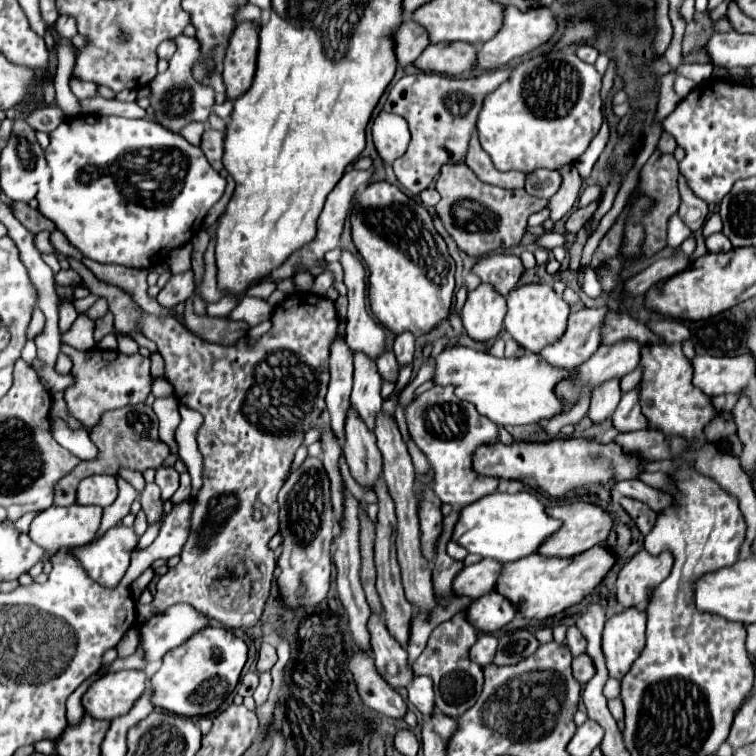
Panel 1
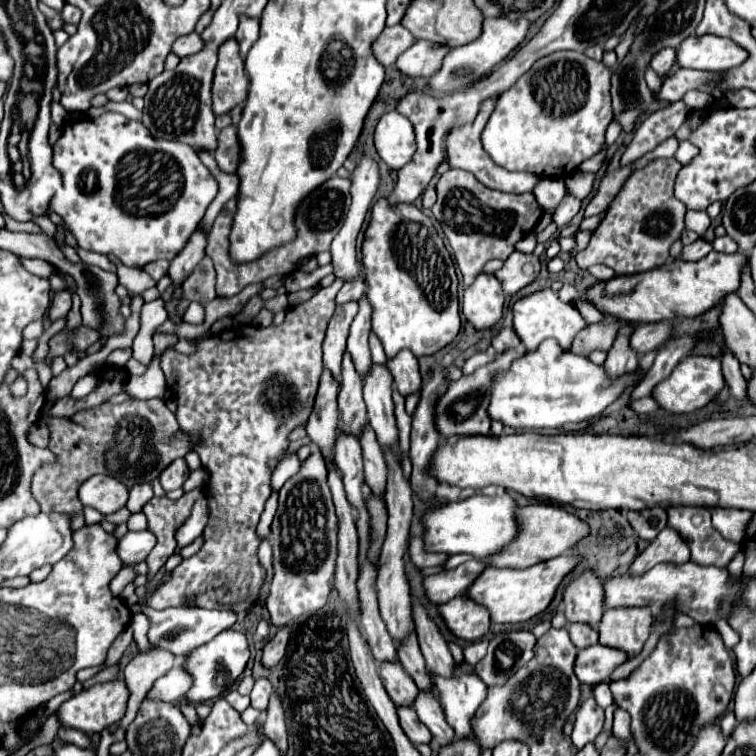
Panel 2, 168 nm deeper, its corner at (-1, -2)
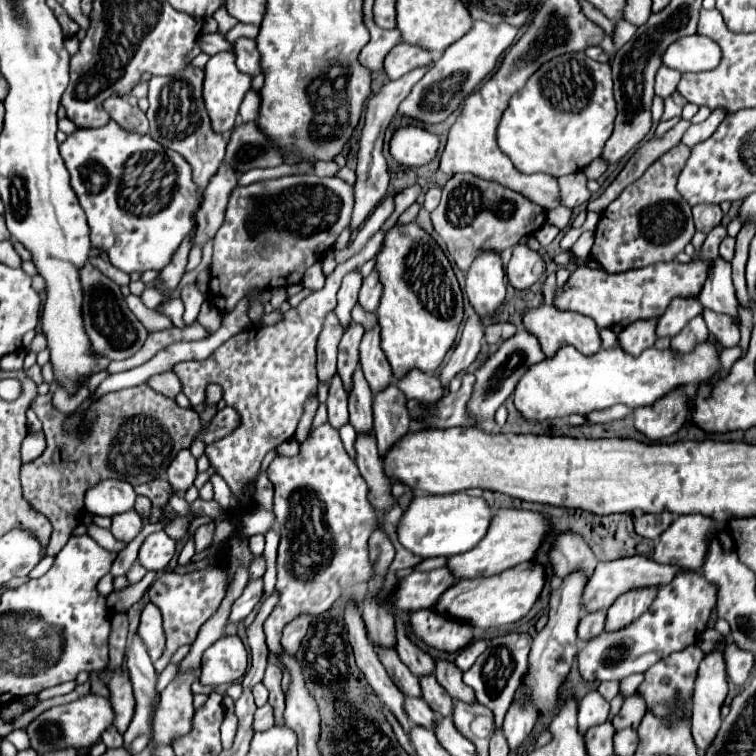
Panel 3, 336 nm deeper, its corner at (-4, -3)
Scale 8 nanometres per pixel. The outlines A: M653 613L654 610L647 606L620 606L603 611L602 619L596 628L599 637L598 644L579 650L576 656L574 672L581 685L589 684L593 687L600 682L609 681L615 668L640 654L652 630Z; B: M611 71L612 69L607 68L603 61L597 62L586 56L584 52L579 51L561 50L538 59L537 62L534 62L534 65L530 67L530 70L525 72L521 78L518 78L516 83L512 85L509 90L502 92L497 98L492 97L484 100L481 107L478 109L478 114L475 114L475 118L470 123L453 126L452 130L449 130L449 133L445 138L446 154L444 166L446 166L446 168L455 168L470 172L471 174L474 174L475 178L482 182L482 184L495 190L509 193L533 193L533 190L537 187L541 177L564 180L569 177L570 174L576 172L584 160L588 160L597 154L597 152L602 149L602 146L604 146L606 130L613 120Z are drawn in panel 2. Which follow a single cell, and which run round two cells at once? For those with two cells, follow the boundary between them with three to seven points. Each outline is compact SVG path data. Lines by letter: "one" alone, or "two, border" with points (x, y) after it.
A: two, border (598, 643), (618, 647), (629, 658)
B: two, border (496, 98), (480, 134), (482, 147), (492, 159), (506, 169), (529, 171), (540, 177)

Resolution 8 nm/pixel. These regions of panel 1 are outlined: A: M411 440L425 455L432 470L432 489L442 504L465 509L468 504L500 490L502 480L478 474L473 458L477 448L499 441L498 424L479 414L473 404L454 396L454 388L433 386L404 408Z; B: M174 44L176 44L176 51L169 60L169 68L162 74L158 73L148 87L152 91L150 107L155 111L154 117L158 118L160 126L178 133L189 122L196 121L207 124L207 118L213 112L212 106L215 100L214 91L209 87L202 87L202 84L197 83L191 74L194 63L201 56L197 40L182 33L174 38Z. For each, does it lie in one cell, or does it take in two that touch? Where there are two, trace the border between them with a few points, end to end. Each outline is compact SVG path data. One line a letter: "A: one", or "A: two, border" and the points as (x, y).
A: one
B: one

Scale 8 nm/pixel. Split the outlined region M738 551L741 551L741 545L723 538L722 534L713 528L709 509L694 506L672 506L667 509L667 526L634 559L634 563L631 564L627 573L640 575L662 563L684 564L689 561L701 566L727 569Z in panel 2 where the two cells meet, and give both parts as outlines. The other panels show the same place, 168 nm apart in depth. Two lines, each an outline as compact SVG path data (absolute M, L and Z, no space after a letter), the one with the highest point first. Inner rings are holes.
M672 506L667 509L667 525L674 528L691 550L690 561L701 566L727 569L741 545L723 538L711 524L709 509Z
M667 525L634 559L627 573L640 575L662 563L684 564L690 561L690 557L691 550L684 538Z

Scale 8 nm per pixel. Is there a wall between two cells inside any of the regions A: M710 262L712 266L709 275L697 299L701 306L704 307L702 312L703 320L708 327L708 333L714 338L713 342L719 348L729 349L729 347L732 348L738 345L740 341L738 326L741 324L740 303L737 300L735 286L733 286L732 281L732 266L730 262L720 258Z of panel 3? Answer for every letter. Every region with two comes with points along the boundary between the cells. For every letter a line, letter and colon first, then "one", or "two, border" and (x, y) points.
A: two, border (704, 309), (708, 308), (714, 312), (726, 314), (738, 325)

